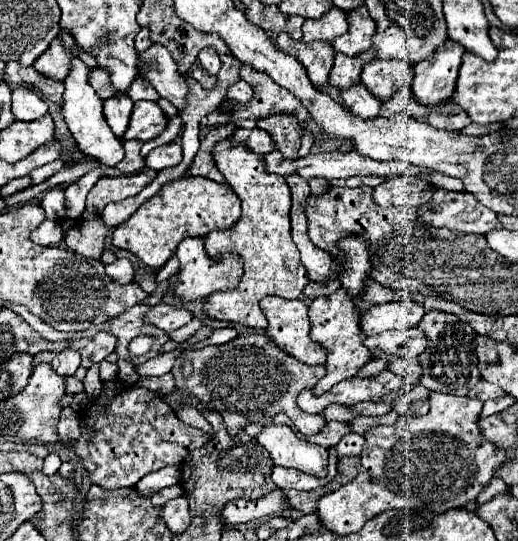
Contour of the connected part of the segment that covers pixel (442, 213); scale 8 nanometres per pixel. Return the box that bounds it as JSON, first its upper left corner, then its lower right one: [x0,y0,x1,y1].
[418,189,502,233]

